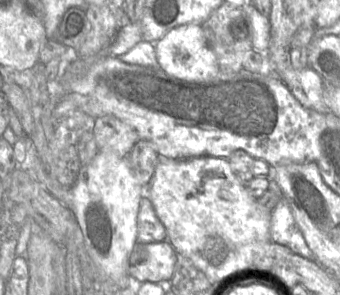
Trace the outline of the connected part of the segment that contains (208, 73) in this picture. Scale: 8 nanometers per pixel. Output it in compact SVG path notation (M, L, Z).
M199 23L175 26L154 46L158 65L172 77L187 82L208 82L220 73L217 57L205 37L202 25Z

